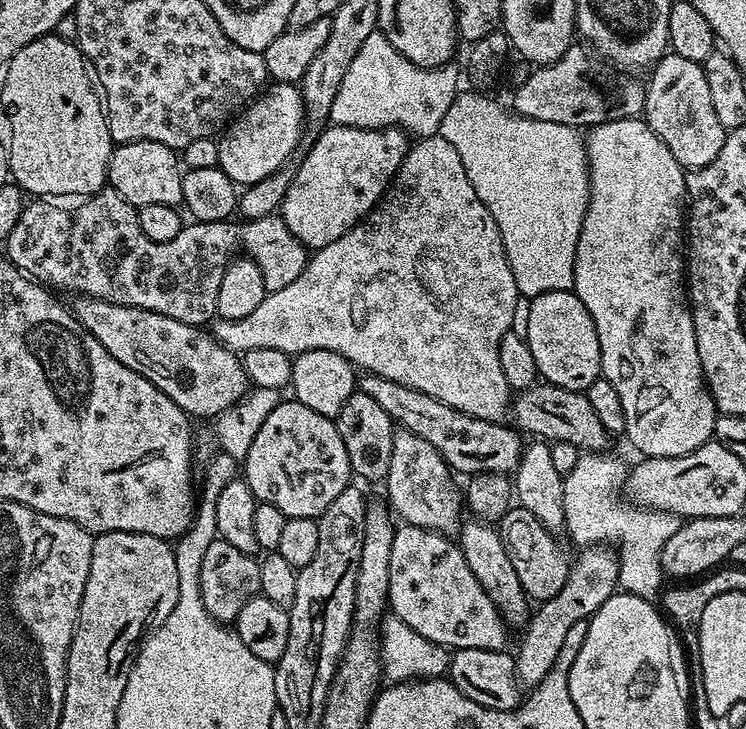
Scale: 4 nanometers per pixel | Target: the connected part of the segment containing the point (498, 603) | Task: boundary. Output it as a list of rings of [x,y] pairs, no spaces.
[[[468,518],[461,523],[458,531],[458,543],[470,570],[474,570],[474,578],[486,590],[490,602],[500,611],[505,625],[523,626],[527,624],[530,615],[530,601],[522,590],[522,582],[518,582],[518,570],[514,570],[514,562],[510,562],[510,554],[504,545],[504,537],[491,523]]]

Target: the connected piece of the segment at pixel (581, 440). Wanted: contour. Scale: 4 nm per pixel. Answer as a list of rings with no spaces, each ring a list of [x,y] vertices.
[[[537,382],[525,392],[515,393],[510,404],[510,416],[511,419],[516,419],[514,424],[517,429],[525,433],[533,432],[536,435],[533,437],[543,438],[548,442],[570,442],[581,453],[603,453],[610,440],[610,433],[606,426],[602,426],[598,414],[594,414],[585,393],[559,388],[547,382]]]

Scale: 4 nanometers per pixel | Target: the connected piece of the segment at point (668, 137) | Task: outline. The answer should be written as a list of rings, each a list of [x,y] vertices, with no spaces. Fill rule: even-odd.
[[[669,51],[651,69],[649,80],[646,80],[644,94],[644,123],[666,142],[666,150],[674,154],[681,168],[691,170],[710,166],[722,150],[726,130],[714,115],[714,106],[710,102],[710,89],[706,82],[703,64],[690,62]]]

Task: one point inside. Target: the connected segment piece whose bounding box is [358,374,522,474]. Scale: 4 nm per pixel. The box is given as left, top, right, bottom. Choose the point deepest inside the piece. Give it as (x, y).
(467, 444)

